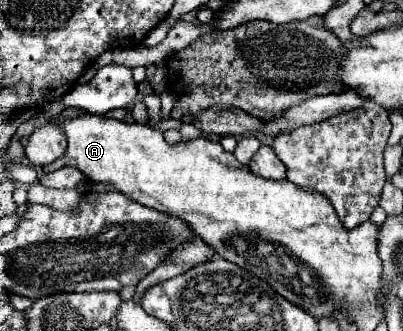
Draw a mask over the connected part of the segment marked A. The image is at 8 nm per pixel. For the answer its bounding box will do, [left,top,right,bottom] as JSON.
[44,113,380,311]

